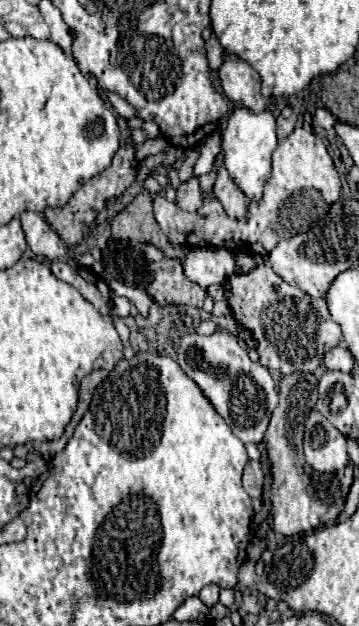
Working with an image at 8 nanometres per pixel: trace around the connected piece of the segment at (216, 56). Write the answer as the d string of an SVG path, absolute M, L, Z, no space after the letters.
M212 34L212 38L206 42L206 58L208 58L212 72L218 72L218 68L222 66L222 54L224 54L224 50L222 50L218 38Z

